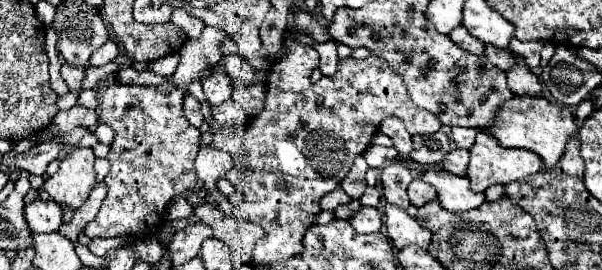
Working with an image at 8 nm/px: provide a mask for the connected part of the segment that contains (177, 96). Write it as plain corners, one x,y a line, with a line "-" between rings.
205,27
199,39
189,39
179,51
181,63
177,71
165,85
139,87
115,81
105,89
99,101
99,123
115,131
107,155
111,163
105,179
109,193
95,219
83,229
87,237
151,237
165,223
167,207
175,195
203,189
203,181
195,173
201,131
185,119
183,99
189,83
197,81
207,67
215,67
221,59
221,39
225,39
225,33
217,27

